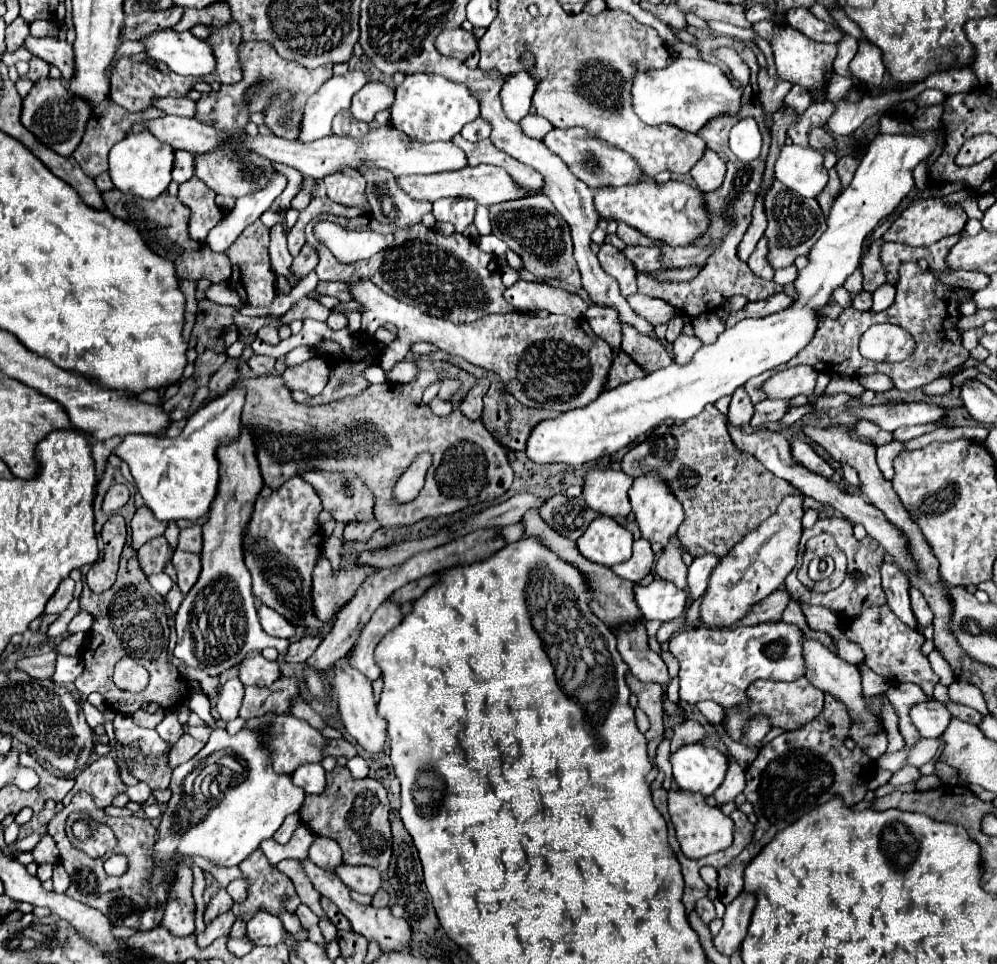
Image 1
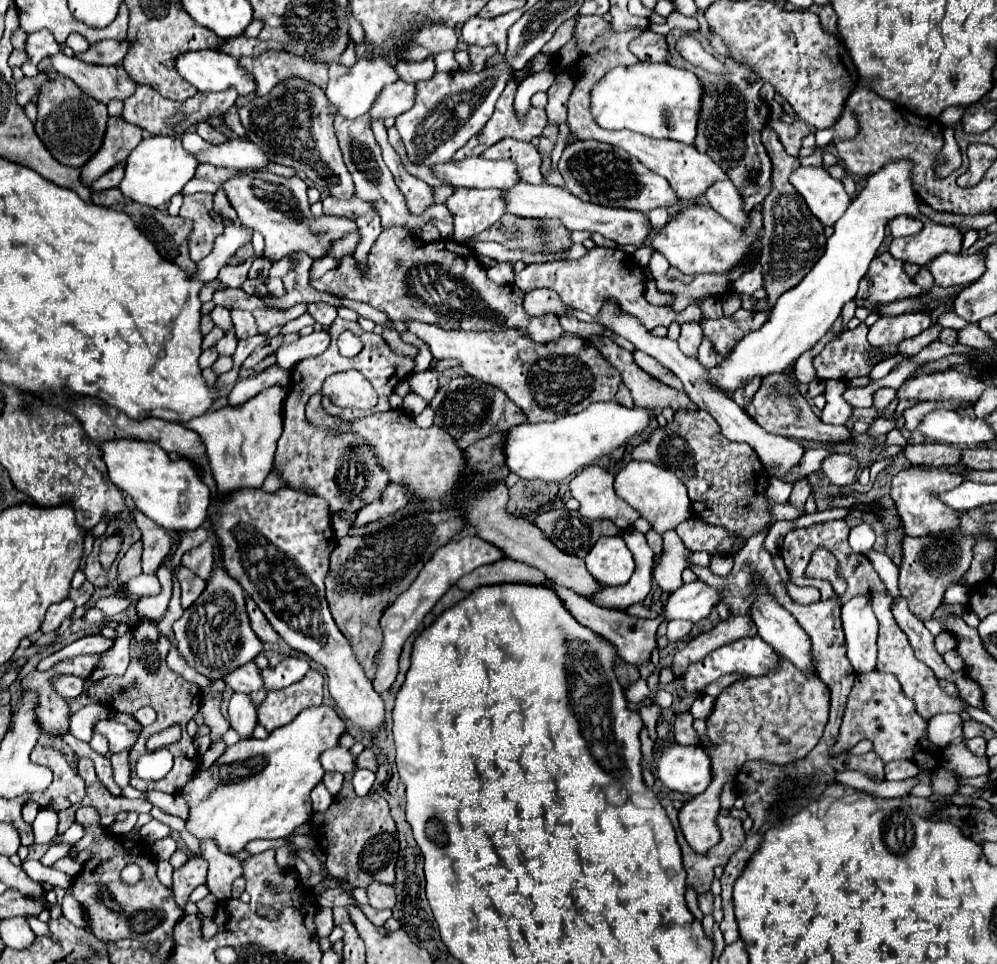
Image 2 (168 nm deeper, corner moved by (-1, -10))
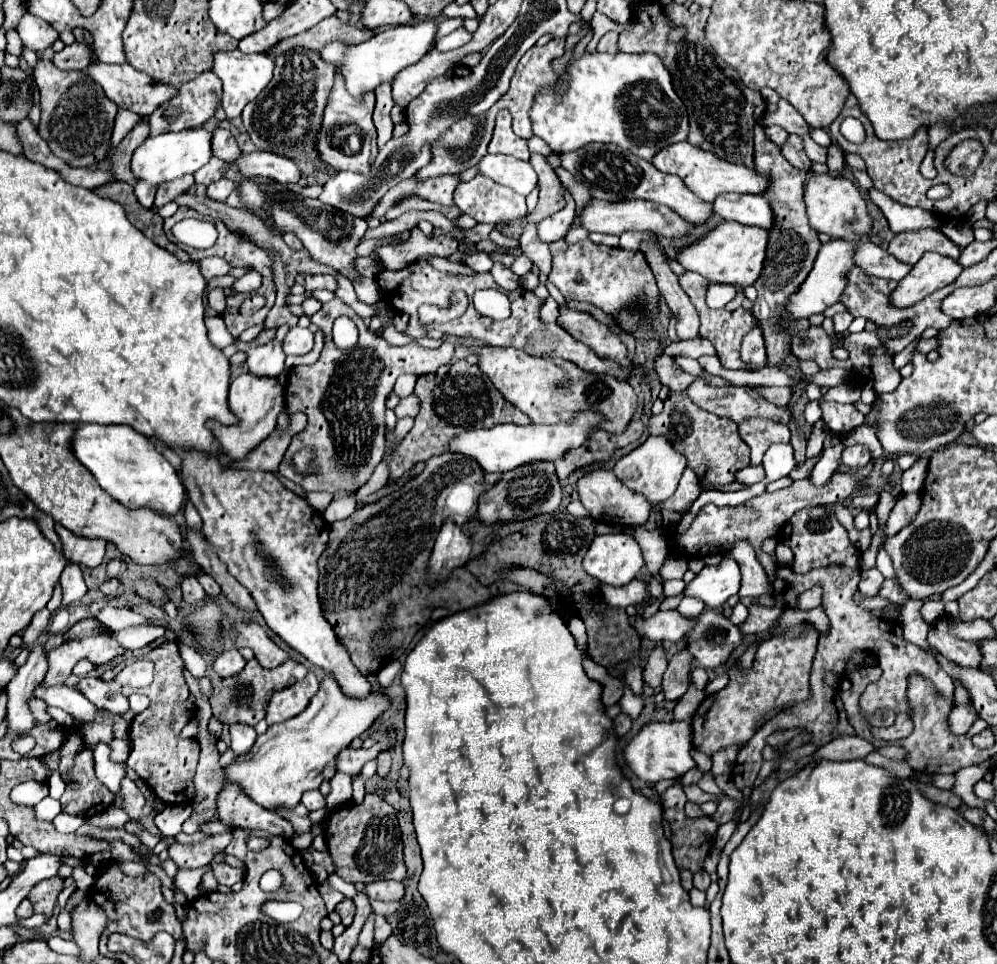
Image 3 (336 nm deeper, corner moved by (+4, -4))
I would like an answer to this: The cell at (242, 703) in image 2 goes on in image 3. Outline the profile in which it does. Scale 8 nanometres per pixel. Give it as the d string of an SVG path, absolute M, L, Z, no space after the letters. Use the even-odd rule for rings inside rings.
M235 722L235 726L229 726L231 732L231 748L235 754L245 754L251 750L257 732L253 726L243 726L241 722Z

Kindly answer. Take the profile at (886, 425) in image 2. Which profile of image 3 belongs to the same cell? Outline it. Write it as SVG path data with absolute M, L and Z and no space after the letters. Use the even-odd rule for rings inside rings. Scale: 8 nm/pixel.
M861 424L855 430L851 430L851 434L843 434L841 442L843 442L843 446L865 444L871 450L873 458L883 458L883 448L877 438L877 432L879 432L877 424Z

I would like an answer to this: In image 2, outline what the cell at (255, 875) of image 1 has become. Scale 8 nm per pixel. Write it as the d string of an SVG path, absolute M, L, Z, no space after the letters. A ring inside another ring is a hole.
M202 840L200 842L202 856L208 860L206 884L210 892L218 899L230 899L234 878L242 876L242 862L224 854L216 840Z

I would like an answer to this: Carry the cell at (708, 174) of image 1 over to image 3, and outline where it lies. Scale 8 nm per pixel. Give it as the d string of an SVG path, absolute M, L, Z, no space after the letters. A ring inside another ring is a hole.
M719 194L713 202L713 212L725 220L733 220L745 226L771 228L771 206L759 194Z

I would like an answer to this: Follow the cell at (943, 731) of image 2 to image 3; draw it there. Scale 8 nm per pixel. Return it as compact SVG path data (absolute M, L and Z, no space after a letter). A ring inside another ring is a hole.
M953 706L947 718L947 726L953 734L965 734L971 728L975 718L977 718L977 712L971 706Z

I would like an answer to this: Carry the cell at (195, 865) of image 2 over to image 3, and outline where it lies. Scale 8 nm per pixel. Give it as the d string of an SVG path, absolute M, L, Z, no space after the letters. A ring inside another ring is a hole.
M225 832L225 834L211 836L209 840L195 846L173 844L169 848L169 858L177 864L177 868L203 868L207 866L207 862L215 858L215 854L223 852L231 840L233 840L233 834Z

